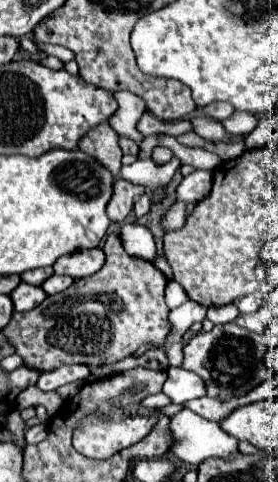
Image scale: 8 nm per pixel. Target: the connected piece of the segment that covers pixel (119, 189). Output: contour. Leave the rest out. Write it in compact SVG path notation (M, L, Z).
M117 180L113 184L113 196L107 204L107 216L113 222L123 222L127 218L127 214L133 210L135 198L141 196L141 194L145 194L143 186L131 184L127 180Z

